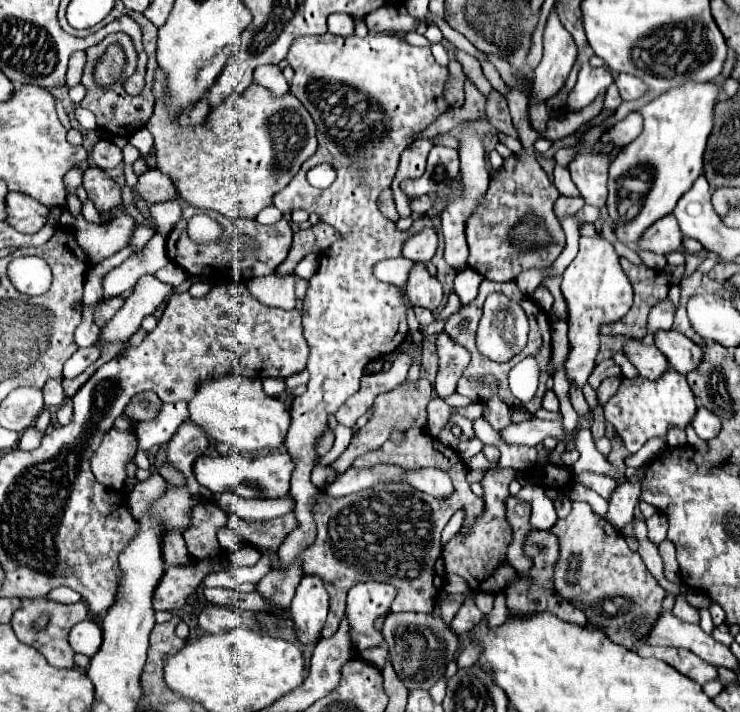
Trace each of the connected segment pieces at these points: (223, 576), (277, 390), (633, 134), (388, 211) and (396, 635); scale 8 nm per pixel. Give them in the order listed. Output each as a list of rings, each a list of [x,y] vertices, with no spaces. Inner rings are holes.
[[[227,570],[207,574],[207,576],[203,578],[203,586],[225,586],[225,588],[237,588],[235,578],[233,578]]]
[[[263,378],[263,390],[269,396],[279,396],[285,392],[285,382],[283,378]]]
[[[631,112],[631,116],[627,116],[625,120],[617,122],[611,130],[607,130],[601,136],[601,144],[603,146],[611,144],[613,148],[623,148],[629,142],[633,142],[641,134],[641,130],[643,130],[643,118],[641,118],[641,114]]]
[[[385,188],[377,200],[377,206],[379,210],[387,216],[387,218],[399,218],[397,216],[397,210],[395,210],[395,202],[393,202],[393,192],[391,188]]]
[[[391,612],[385,620],[383,636],[389,648],[391,664],[397,676],[403,680],[403,684],[409,690],[415,690],[415,688],[429,690],[443,676],[445,666],[455,658],[453,654],[459,648],[459,638],[455,636],[455,642],[453,642],[451,628],[437,614],[421,614],[421,612],[395,614]]]

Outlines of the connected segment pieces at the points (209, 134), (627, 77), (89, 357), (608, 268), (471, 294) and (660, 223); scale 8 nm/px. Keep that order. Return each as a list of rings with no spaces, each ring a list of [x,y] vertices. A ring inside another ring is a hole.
[[[157,70],[155,74],[153,94],[155,94],[155,112],[149,118],[147,126],[155,138],[155,150],[157,150],[155,166],[163,174],[169,174],[175,180],[181,200],[189,206],[215,210],[231,220],[237,220],[237,218],[255,220],[263,208],[273,206],[275,194],[291,182],[291,178],[297,174],[301,164],[309,156],[313,156],[317,150],[315,122],[311,120],[305,106],[293,94],[277,98],[267,88],[259,84],[251,84],[243,94],[233,94],[225,102],[221,102],[221,106],[211,110],[207,118],[203,120],[203,124],[199,126],[179,124],[167,112],[167,108],[161,102],[161,96],[163,96],[163,72],[161,70]]]
[[[617,74],[615,84],[623,100],[639,100],[647,92],[647,86],[637,76],[631,74]]]
[[[99,346],[79,348],[73,356],[64,364],[64,378],[72,379],[85,370],[89,363],[93,363],[99,358]]]
[[[601,232],[593,238],[579,240],[579,254],[563,272],[561,292],[569,308],[569,358],[565,364],[567,378],[583,386],[595,368],[595,356],[599,352],[599,326],[621,320],[633,304],[633,290],[619,266],[619,254]]]
[[[467,268],[461,274],[457,274],[455,288],[461,288],[461,302],[463,304],[467,304],[469,300],[473,300],[477,296],[481,280],[483,280],[481,274],[477,274],[473,268]]]
[[[667,214],[665,218],[657,220],[653,226],[649,226],[643,232],[637,246],[639,250],[649,250],[655,254],[669,254],[669,252],[679,250],[681,240],[683,240],[683,234],[679,230],[675,216]]]

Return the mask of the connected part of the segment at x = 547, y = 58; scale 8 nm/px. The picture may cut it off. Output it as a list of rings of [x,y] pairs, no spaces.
[[[551,12],[547,20],[543,44],[545,44],[543,60],[535,68],[535,78],[533,78],[535,102],[545,102],[553,98],[565,86],[577,56],[577,46],[571,34],[559,22],[555,12]]]

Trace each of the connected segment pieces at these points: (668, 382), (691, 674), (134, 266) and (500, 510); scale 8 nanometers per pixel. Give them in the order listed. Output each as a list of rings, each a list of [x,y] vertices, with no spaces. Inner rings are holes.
[[[671,368],[665,370],[665,374],[657,380],[647,380],[641,376],[635,376],[633,380],[623,378],[615,396],[611,396],[611,400],[605,404],[605,420],[615,426],[617,434],[621,436],[625,448],[631,454],[637,452],[649,438],[665,438],[669,424],[685,428],[687,422],[691,422],[691,418],[695,416],[695,412],[697,404],[685,376],[677,374]]]
[[[641,644],[637,648],[637,654],[643,658],[659,658],[663,662],[667,662],[669,666],[673,666],[675,670],[679,670],[681,674],[685,674],[687,678],[691,678],[697,684],[705,684],[709,680],[717,678],[717,668],[707,664],[705,660],[697,658],[697,654],[685,650],[685,648],[663,648],[663,646],[649,646],[649,644]]]
[[[155,234],[141,254],[131,254],[121,266],[117,266],[105,276],[103,280],[105,298],[113,298],[127,292],[137,284],[141,274],[153,274],[167,262],[169,258],[165,254],[165,238],[161,234]]]
[[[493,468],[487,470],[481,478],[481,486],[485,490],[483,502],[485,512],[483,516],[473,524],[469,536],[455,534],[449,544],[443,550],[443,564],[447,574],[459,574],[463,576],[471,590],[475,592],[497,592],[503,590],[515,576],[515,568],[507,562],[507,546],[511,542],[511,526],[505,518],[505,500],[509,496],[509,484],[517,478],[517,470],[513,468]]]

